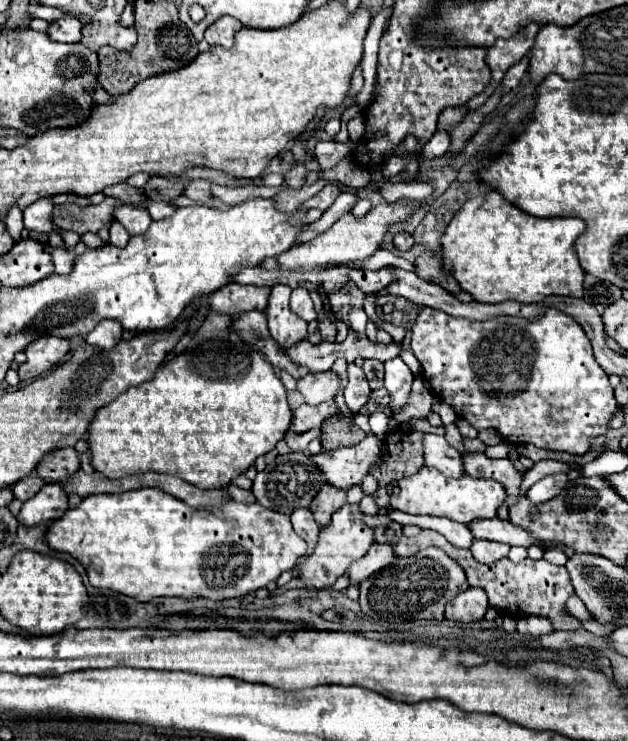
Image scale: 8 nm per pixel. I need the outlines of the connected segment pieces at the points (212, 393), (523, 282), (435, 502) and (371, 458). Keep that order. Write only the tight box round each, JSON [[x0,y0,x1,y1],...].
[[88,340,292,488],[442,190,584,304],[390,466,506,524],[312,434,382,490]]

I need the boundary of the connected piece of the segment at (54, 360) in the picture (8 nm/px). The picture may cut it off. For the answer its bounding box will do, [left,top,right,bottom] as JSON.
[18,338,70,382]

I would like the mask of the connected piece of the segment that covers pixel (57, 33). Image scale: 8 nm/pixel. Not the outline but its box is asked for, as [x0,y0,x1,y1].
[48,14,82,42]

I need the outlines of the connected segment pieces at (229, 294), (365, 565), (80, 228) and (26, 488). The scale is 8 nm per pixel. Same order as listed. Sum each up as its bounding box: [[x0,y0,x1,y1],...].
[[210,284,270,314],[346,544,396,584],[52,198,120,234],[12,474,46,502]]

